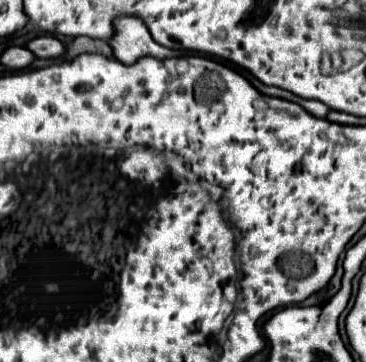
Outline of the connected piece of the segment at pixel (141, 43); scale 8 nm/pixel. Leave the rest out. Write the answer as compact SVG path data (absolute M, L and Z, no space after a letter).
M120 16L114 20L114 34L108 40L112 54L122 64L134 64L138 58L172 58L180 56L180 50L168 50L156 44L138 16Z

